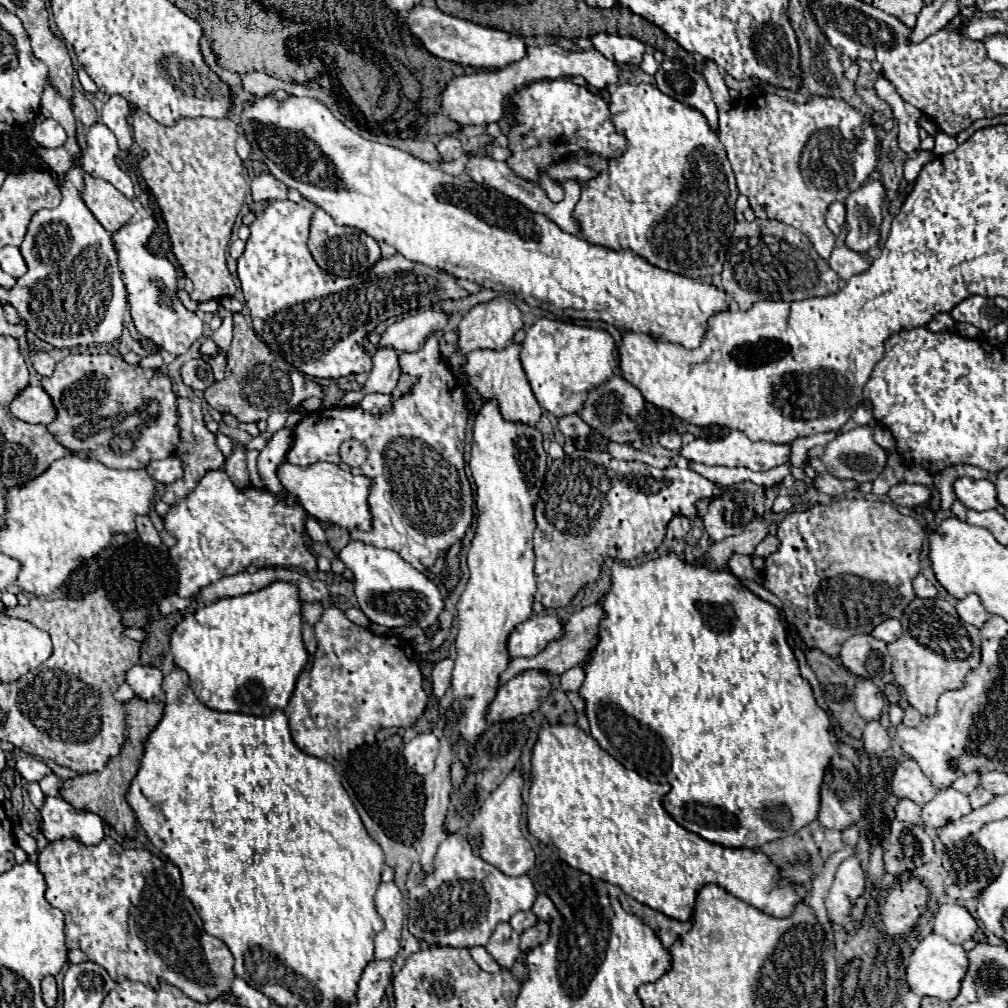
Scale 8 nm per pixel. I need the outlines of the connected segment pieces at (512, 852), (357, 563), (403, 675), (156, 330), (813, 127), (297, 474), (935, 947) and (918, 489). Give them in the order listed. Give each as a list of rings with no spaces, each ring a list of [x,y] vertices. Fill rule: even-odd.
[[[513,769],[505,781],[485,799],[485,803],[479,809],[479,815],[469,823],[467,835],[471,845],[475,847],[475,835],[481,835],[481,847],[479,857],[491,865],[495,865],[505,875],[525,875],[535,865],[535,851],[531,849],[531,843],[523,837],[519,827],[521,817],[521,789],[523,789],[523,773],[521,769]]]
[[[351,541],[339,553],[339,559],[355,575],[355,595],[369,621],[379,625],[419,625],[423,629],[437,623],[437,615],[443,609],[443,595],[439,587],[421,571],[403,561],[395,551]]]
[[[335,605],[325,607],[325,613],[315,623],[315,637],[317,651],[311,669],[299,675],[291,701],[285,707],[291,737],[301,751],[319,759],[343,761],[353,749],[373,743],[377,731],[415,725],[423,715],[429,697],[423,689],[423,675],[415,661],[415,653],[407,641],[394,636],[373,635],[367,627],[351,623]]]
[[[153,217],[139,219],[135,223],[129,223],[121,227],[113,235],[113,243],[119,255],[119,267],[123,275],[123,283],[127,287],[127,299],[131,305],[131,317],[135,321],[135,327],[141,335],[157,343],[161,349],[169,351],[171,355],[183,355],[187,349],[203,335],[203,321],[197,313],[191,313],[187,309],[179,309],[185,313],[179,313],[177,317],[177,273],[175,267],[161,257],[155,257],[147,251],[145,243],[155,231],[157,221]]]
[[[765,93],[765,95],[749,95],[749,97],[745,97],[745,99],[739,99],[739,101],[733,103],[731,111],[719,113],[719,139],[721,139],[721,143],[723,143],[725,151],[727,151],[727,159],[729,159],[731,167],[733,167],[733,173],[735,173],[735,179],[737,179],[737,189],[739,189],[741,195],[749,197],[749,203],[751,203],[751,209],[755,211],[755,215],[757,215],[759,219],[775,219],[775,221],[783,221],[783,223],[787,223],[787,225],[797,227],[799,231],[803,231],[803,233],[811,239],[811,243],[813,243],[813,247],[817,249],[817,253],[819,253],[823,259],[829,259],[829,255],[831,255],[831,251],[833,251],[833,247],[835,247],[835,235],[833,235],[833,233],[829,231],[829,227],[825,225],[825,213],[827,213],[827,209],[829,209],[829,205],[831,205],[833,201],[845,201],[849,193],[857,191],[857,189],[867,181],[867,177],[871,175],[871,171],[875,169],[875,165],[877,165],[877,141],[875,141],[873,125],[867,123],[867,119],[865,119],[857,109],[849,107],[849,105],[847,105],[845,101],[841,101],[841,99],[833,99],[833,97],[827,97],[827,99],[825,99],[825,97],[813,97],[811,103],[807,103],[807,105],[797,105],[797,103],[791,103],[791,101],[787,101],[787,99],[781,99],[779,95],[769,95],[769,93]]]
[[[283,463],[279,467],[279,481],[289,493],[293,493],[301,501],[305,511],[315,519],[331,521],[345,529],[357,527],[361,531],[369,531],[371,513],[369,513],[367,497],[371,489],[371,477],[353,475],[351,471],[343,471],[333,463],[313,463],[307,467]]]
[[[931,933],[911,953],[911,963],[907,967],[907,983],[909,983],[911,991],[917,993],[919,997],[929,995],[929,997],[937,997],[941,1001],[951,1001],[953,997],[957,997],[957,993],[961,989],[961,979],[965,977],[967,967],[969,967],[969,959],[961,945],[953,945],[945,937]]]
[[[899,483],[891,487],[889,497],[895,505],[901,507],[919,507],[931,499],[931,489],[925,485],[911,485],[911,483]]]

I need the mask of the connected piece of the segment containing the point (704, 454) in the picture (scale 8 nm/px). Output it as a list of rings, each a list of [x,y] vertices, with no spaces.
[[[731,431],[725,439],[717,441],[705,441],[705,439],[695,439],[687,447],[681,449],[681,455],[685,459],[705,463],[705,465],[725,465],[725,467],[747,467],[753,471],[767,471],[777,465],[789,463],[789,445],[775,445],[775,443],[765,443],[765,441],[751,441],[745,433],[741,431]]]

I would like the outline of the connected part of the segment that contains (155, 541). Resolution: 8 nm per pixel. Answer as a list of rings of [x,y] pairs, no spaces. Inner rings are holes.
[[[139,517],[139,519],[137,519],[137,533],[139,533],[141,541],[145,541],[147,545],[161,547],[161,537],[159,537],[159,533],[157,533],[157,529],[153,527],[153,523],[151,523],[149,517]]]

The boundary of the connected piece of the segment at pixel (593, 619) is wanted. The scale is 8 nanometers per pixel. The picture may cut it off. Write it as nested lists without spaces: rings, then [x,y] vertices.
[[[593,603],[589,607],[583,607],[581,611],[575,611],[569,621],[565,623],[565,637],[557,639],[553,643],[549,643],[547,649],[543,649],[537,657],[533,659],[511,659],[507,671],[501,675],[501,683],[507,683],[509,679],[513,679],[515,675],[527,671],[527,669],[541,669],[547,671],[549,675],[561,675],[563,671],[579,665],[579,661],[585,661],[589,657],[589,653],[593,651],[593,645],[597,645],[597,625],[601,623],[601,617],[605,617],[605,609],[601,609],[599,603]]]

